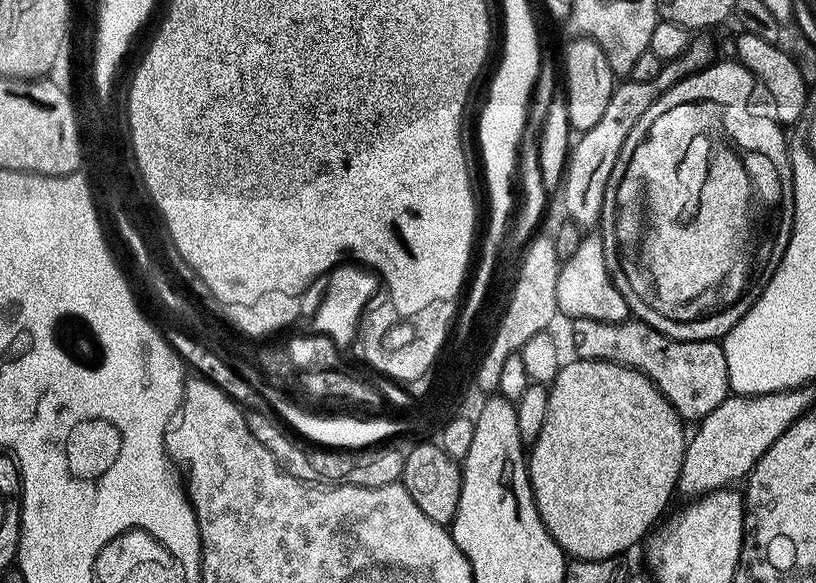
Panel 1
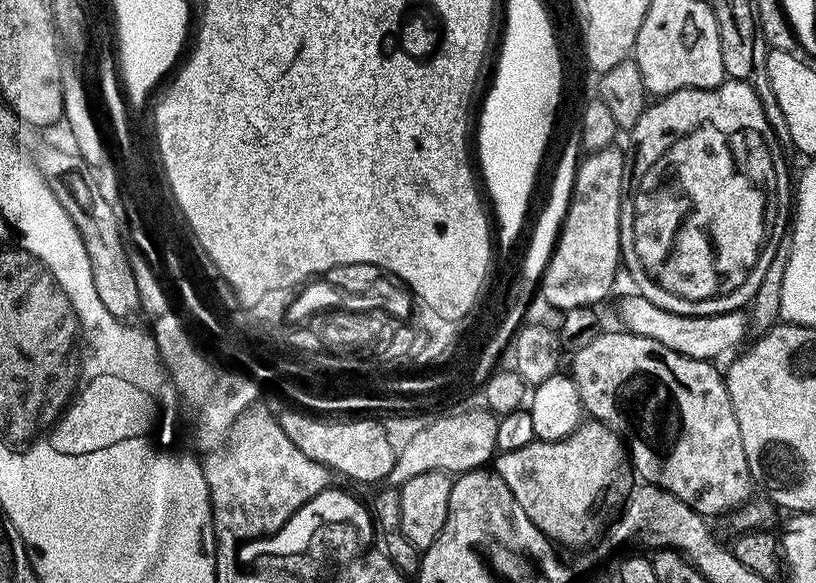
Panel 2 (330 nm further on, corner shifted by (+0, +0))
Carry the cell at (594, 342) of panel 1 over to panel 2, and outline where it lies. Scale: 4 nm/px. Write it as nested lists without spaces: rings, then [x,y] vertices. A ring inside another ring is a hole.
[[[601,331],[588,346],[571,353],[570,375],[578,386],[585,413],[622,437],[635,475],[643,483],[674,494],[699,516],[713,518],[749,503],[754,481],[748,472],[738,418],[721,369],[719,372],[717,365],[707,360],[678,354],[662,342],[654,342],[654,338],[619,331]]]

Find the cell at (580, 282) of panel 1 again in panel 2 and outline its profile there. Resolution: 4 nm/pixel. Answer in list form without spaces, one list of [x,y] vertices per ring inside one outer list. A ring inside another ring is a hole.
[[[631,295],[620,304],[620,320],[624,323],[621,325],[642,338],[654,338],[654,342],[662,342],[662,346],[670,346],[670,350],[683,356],[715,361],[715,356],[724,356],[731,348],[739,349],[739,344],[743,342],[748,328],[750,329],[749,317],[743,311],[717,316],[683,316],[654,306],[654,302],[650,302],[645,296]]]

